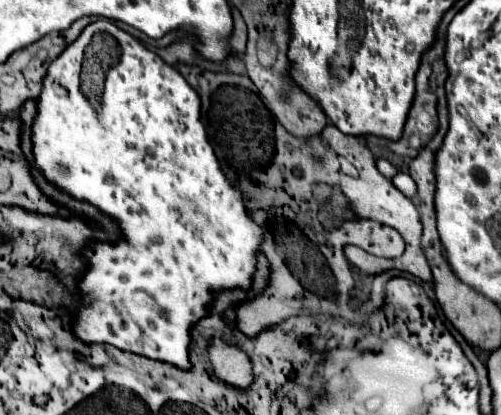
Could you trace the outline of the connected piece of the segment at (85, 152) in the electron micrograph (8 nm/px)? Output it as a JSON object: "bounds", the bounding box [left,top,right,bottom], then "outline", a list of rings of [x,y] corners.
{"bounds":[32,18,264,370],"outline":[[[100,18],[88,24],[82,30],[82,34],[76,38],[76,42],[66,46],[66,50],[58,58],[54,58],[54,62],[50,62],[46,78],[42,82],[40,98],[36,98],[36,118],[32,124],[32,154],[34,154],[34,166],[38,172],[42,172],[46,182],[54,184],[58,190],[66,192],[74,200],[96,206],[100,212],[108,214],[120,228],[120,238],[116,238],[114,242],[90,242],[90,248],[82,250],[82,256],[86,258],[88,266],[82,278],[78,280],[78,288],[82,290],[82,304],[78,306],[76,312],[72,312],[70,330],[74,338],[78,338],[84,344],[110,344],[124,352],[158,360],[176,366],[180,370],[190,370],[192,326],[210,314],[214,294],[234,288],[242,288],[242,290],[252,288],[252,276],[256,272],[256,254],[260,252],[262,234],[264,234],[262,228],[250,218],[246,210],[248,196],[236,186],[232,186],[232,182],[224,176],[220,168],[214,148],[206,138],[206,128],[200,120],[200,98],[196,90],[186,82],[186,78],[176,68],[166,64],[158,54],[144,48],[136,38],[120,30],[110,20]]]}

